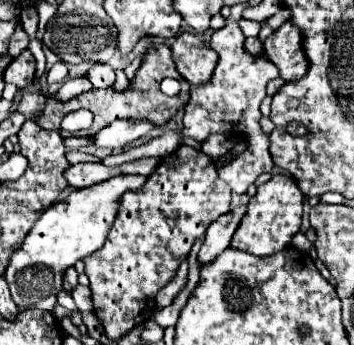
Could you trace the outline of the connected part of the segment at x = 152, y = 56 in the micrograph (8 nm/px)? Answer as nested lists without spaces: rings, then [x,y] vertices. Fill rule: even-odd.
[[[160,43],[154,47],[148,47],[146,53],[142,53],[142,65],[138,67],[134,79],[128,83],[128,87],[124,91],[114,91],[114,87],[108,89],[92,89],[88,93],[80,93],[70,101],[58,101],[54,97],[48,97],[42,111],[34,117],[34,121],[44,127],[44,129],[54,129],[52,125],[60,125],[60,121],[64,119],[66,113],[76,111],[76,109],[88,109],[94,113],[94,121],[92,127],[88,131],[82,131],[80,137],[88,137],[90,133],[98,133],[98,129],[104,129],[106,125],[110,125],[116,119],[128,119],[128,121],[150,121],[152,125],[164,125],[180,107],[186,105],[188,101],[188,91],[190,85],[186,83],[186,79],[178,73],[174,61],[172,61],[172,51],[168,45]],[[164,77],[174,77],[180,81],[182,89],[178,93],[178,97],[166,97],[160,91],[160,81]]]

